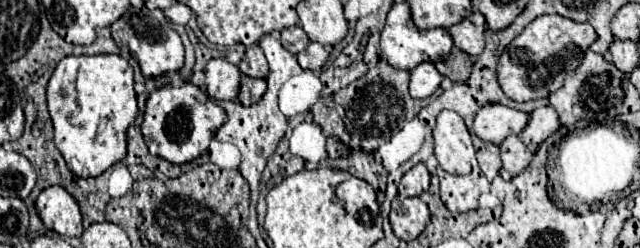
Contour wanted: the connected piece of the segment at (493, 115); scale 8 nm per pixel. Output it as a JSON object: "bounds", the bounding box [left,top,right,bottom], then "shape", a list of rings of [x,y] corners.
{"bounds":[472,105,528,145],"shape":[[[486,105],[478,111],[472,131],[488,143],[500,145],[508,135],[520,135],[528,123],[524,111],[510,109],[506,105]]]}

